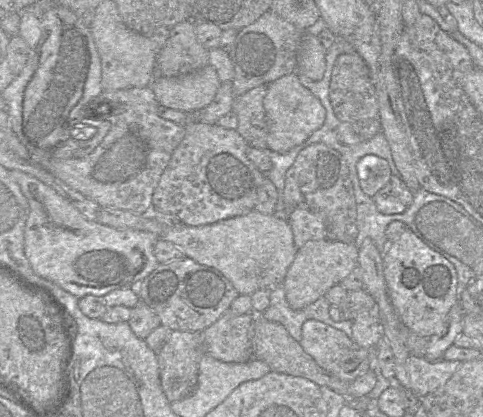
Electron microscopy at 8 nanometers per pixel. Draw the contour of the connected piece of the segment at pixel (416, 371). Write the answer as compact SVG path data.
M410 355L407 360L407 372L412 390L424 397L443 386L461 365L460 361L443 358L428 361L423 356Z

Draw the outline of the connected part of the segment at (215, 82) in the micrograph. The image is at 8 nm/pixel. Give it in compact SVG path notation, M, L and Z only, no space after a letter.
M210 64L189 74L154 78L149 84L159 105L185 112L199 111L215 97L221 81Z

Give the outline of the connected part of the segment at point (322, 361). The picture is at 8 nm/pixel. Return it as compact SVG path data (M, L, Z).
M317 320L304 322L300 345L327 373L335 372L340 361L355 347L345 332Z

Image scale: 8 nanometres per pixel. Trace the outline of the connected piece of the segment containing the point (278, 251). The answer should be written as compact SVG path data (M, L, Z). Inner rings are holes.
M100 208L96 221L117 229L135 229L155 233L179 247L185 257L201 265L219 270L235 287L239 295L252 295L260 289L280 286L293 262L298 248L286 217L263 214L255 209L250 212L203 226L179 223L166 227L150 215L138 215L116 208Z

